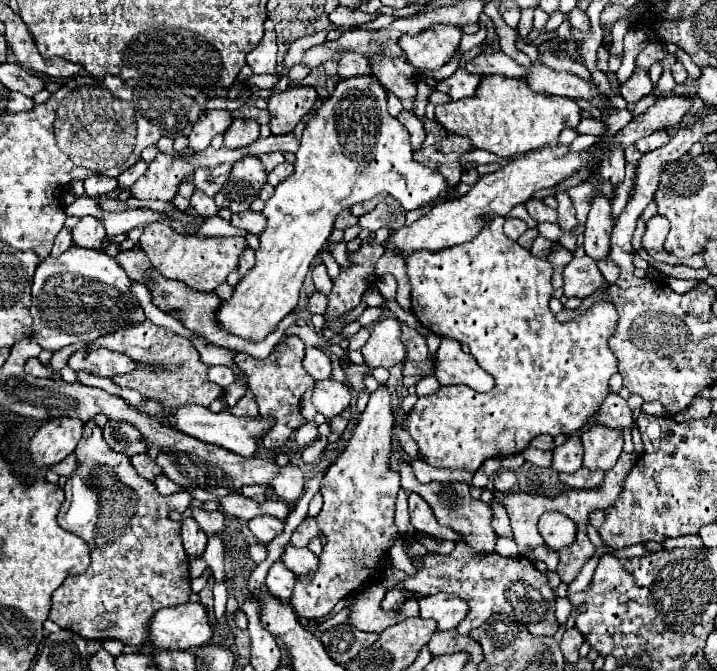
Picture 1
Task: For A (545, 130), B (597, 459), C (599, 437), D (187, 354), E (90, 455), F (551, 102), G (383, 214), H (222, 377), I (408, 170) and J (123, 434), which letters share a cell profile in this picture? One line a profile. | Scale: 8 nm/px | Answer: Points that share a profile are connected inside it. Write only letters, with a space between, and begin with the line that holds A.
A F
B C
D
E
G
H
I
J

